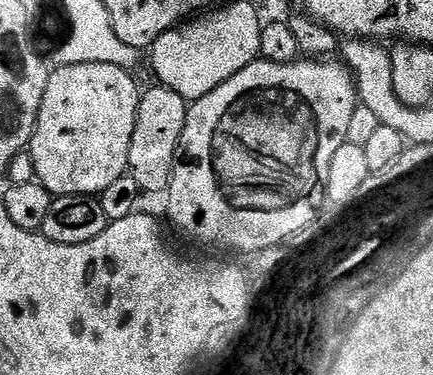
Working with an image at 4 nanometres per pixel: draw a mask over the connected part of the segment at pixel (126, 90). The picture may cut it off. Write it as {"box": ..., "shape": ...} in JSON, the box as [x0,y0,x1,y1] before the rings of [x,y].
{"box":[30,64,142,196],"shape":[[[70,64],[69,66],[56,66],[55,69],[49,73],[48,83],[46,84],[46,96],[42,96],[42,108],[38,112],[38,120],[34,128],[34,136],[30,143],[30,153],[34,160],[34,172],[36,173],[36,181],[42,183],[53,196],[74,196],[75,194],[91,194],[99,196],[106,188],[110,188],[110,184],[114,184],[114,180],[118,180],[122,175],[128,173],[128,157],[130,156],[130,140],[134,140],[134,124],[138,116],[138,104],[140,103],[140,96],[142,93],[141,87],[136,87],[136,82],[131,78],[129,71],[122,66],[115,66],[114,64]]]}

